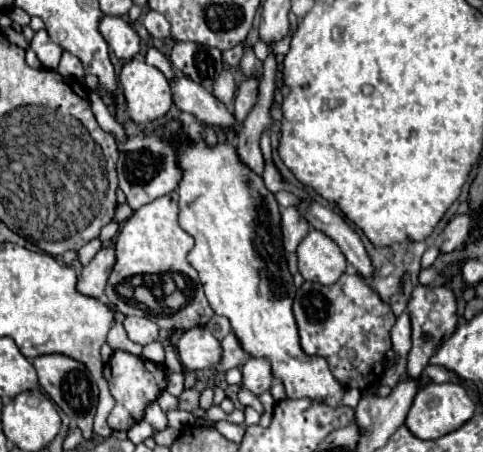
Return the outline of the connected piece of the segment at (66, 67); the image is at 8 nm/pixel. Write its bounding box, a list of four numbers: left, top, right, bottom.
[58,51,84,79]

